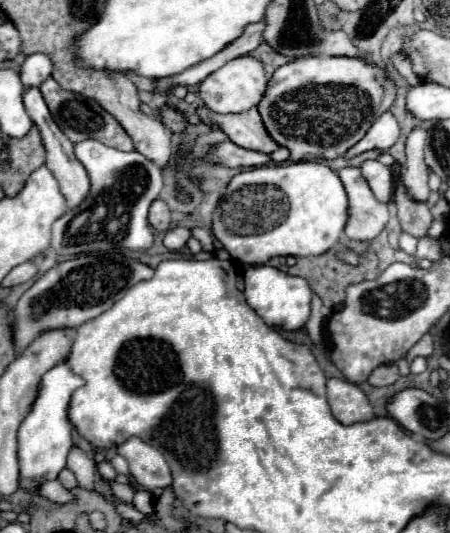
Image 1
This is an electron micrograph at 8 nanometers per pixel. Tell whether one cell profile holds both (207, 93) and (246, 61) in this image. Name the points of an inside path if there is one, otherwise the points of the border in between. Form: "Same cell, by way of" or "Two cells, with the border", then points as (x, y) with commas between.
Same cell, by way of (236, 80)

